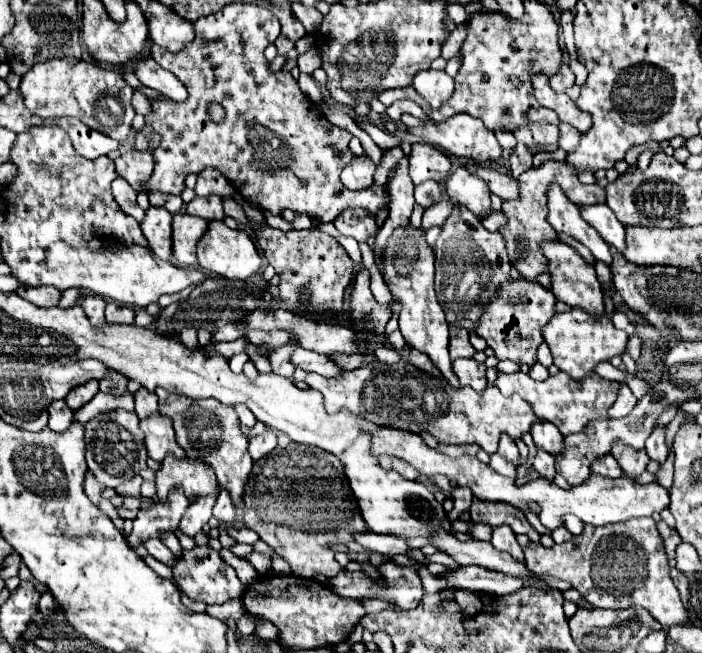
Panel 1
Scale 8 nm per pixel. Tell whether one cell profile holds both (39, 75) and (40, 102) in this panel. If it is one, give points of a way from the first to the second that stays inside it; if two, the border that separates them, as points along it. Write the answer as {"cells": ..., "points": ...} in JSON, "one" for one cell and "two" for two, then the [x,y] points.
{"cells":"one","points":[[40,89]]}

